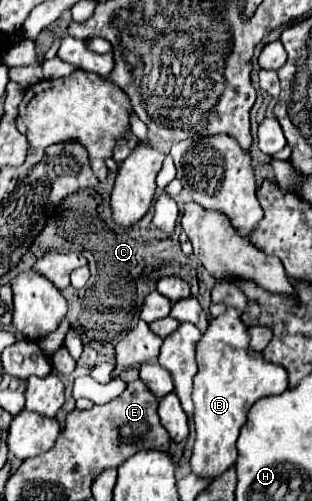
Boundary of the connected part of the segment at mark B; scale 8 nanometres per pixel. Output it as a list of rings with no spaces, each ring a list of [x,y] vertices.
[[[226,308],[224,314],[210,320],[206,332],[196,344],[196,360],[198,374],[194,376],[192,392],[196,406],[196,444],[190,466],[194,474],[212,480],[236,462],[236,440],[250,406],[264,396],[282,394],[288,388],[288,374],[282,366],[266,362],[262,356],[254,356],[248,326],[240,320],[240,312],[236,308]]]

